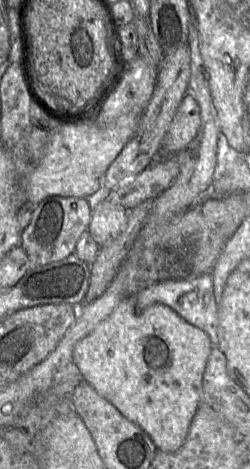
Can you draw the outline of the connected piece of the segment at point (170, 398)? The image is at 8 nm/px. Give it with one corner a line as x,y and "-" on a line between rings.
131,296
123,299
106,319
101,321
87,336
75,345
73,360
81,372
83,380
100,396
109,401
125,418
145,431
155,444
157,451
173,453
179,450
185,442
192,419
201,405
202,379
211,350
212,344
208,335
201,329
189,324
172,308
157,303
140,312
135,308
135,296

